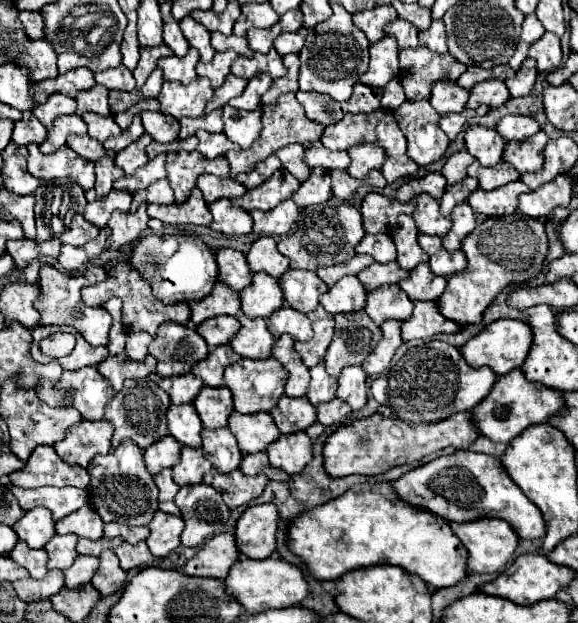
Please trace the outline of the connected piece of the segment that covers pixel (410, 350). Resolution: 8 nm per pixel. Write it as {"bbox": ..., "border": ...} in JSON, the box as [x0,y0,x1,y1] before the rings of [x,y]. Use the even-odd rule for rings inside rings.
{"bbox":[370,340,496,424],"border":[[[414,340],[404,342],[398,348],[394,360],[390,362],[390,368],[372,380],[370,392],[378,404],[392,408],[396,418],[410,424],[420,424],[440,422],[456,412],[472,410],[488,396],[494,380],[496,374],[490,368],[468,366],[454,346],[440,340]]]}

